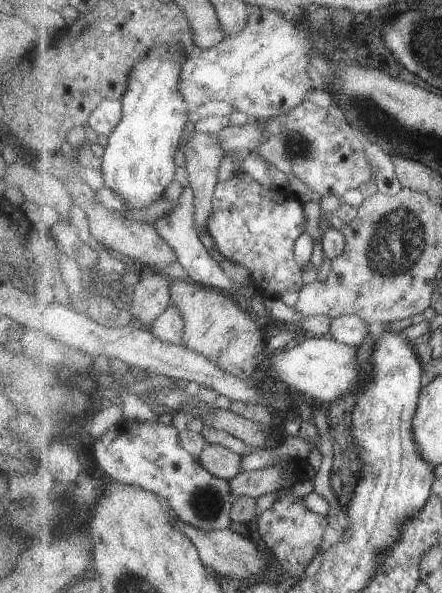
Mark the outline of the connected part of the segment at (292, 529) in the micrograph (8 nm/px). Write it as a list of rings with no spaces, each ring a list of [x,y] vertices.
[[[288,489],[278,491],[281,498],[259,515],[257,524],[261,538],[279,559],[285,573],[291,577],[299,577],[301,573],[305,573],[305,567],[315,559],[317,549],[326,547],[323,537],[329,519],[311,511],[305,505],[303,497],[297,497],[295,491]]]

